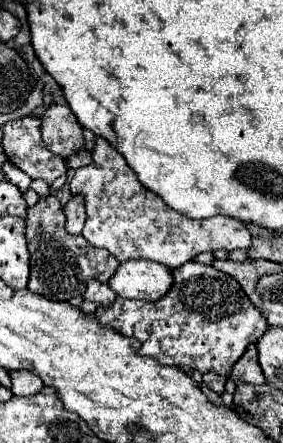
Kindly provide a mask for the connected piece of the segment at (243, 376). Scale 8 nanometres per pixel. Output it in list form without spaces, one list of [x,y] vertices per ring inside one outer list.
[[[250,345],[246,353],[240,357],[240,361],[232,367],[230,379],[236,383],[252,383],[252,385],[262,385],[266,381],[258,363],[256,345]]]

